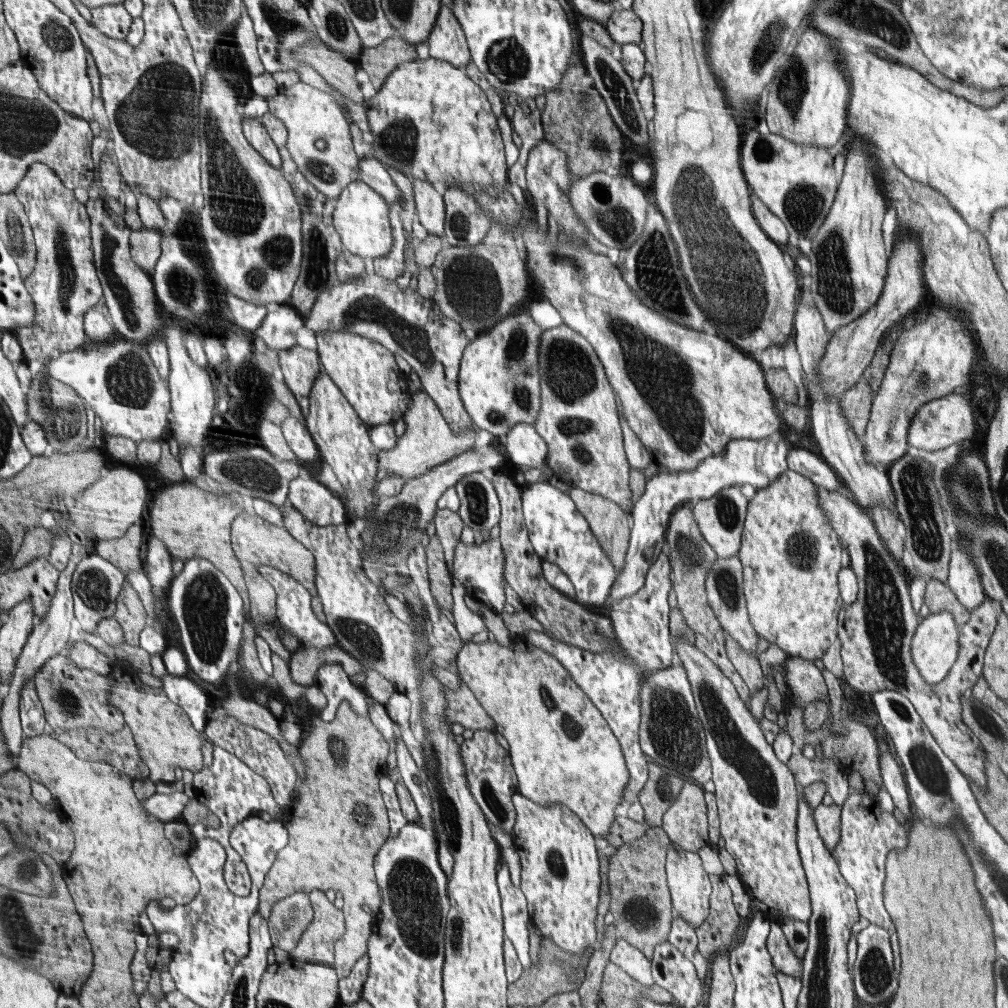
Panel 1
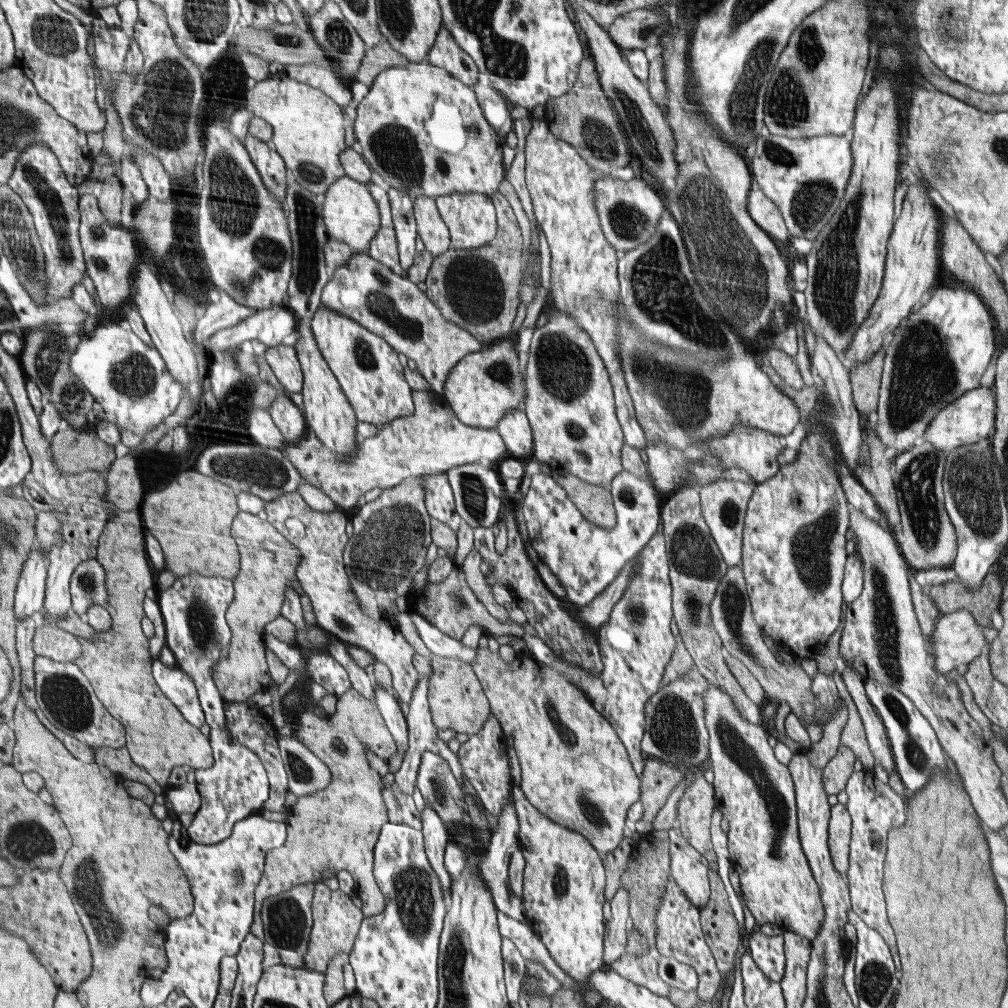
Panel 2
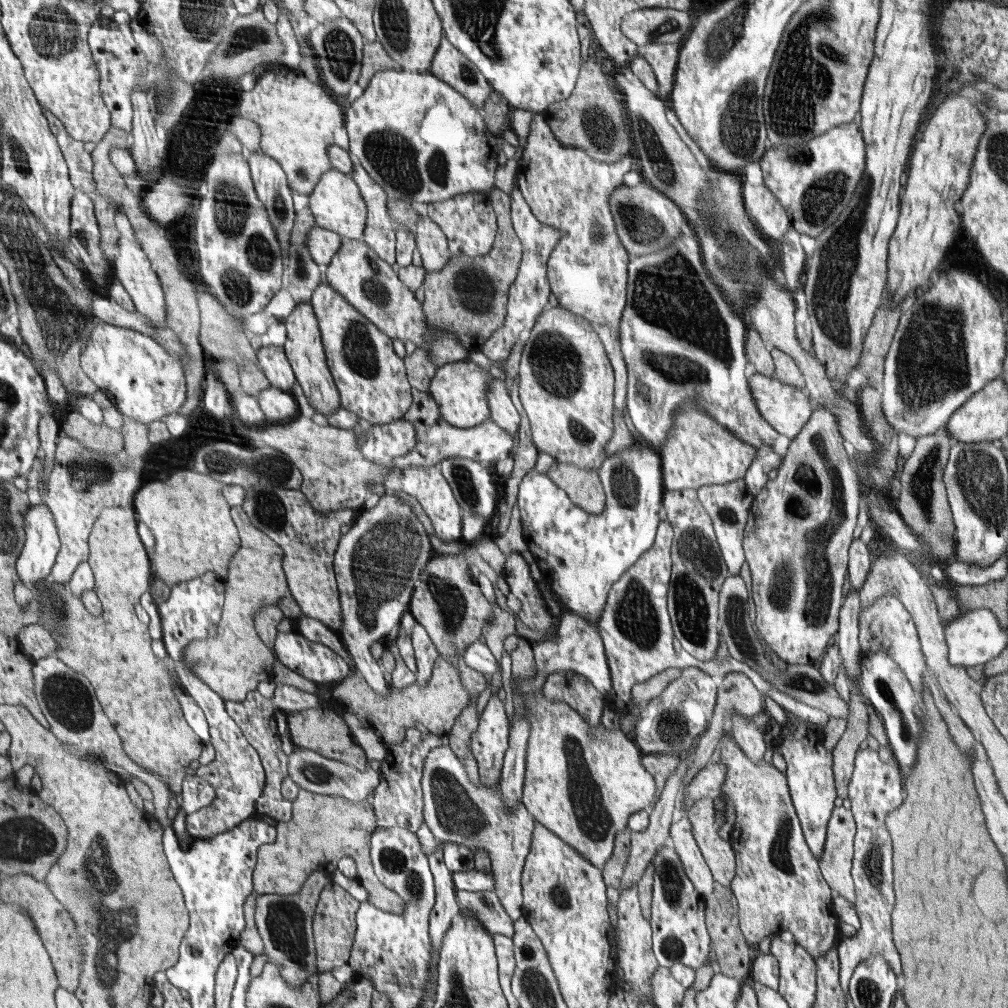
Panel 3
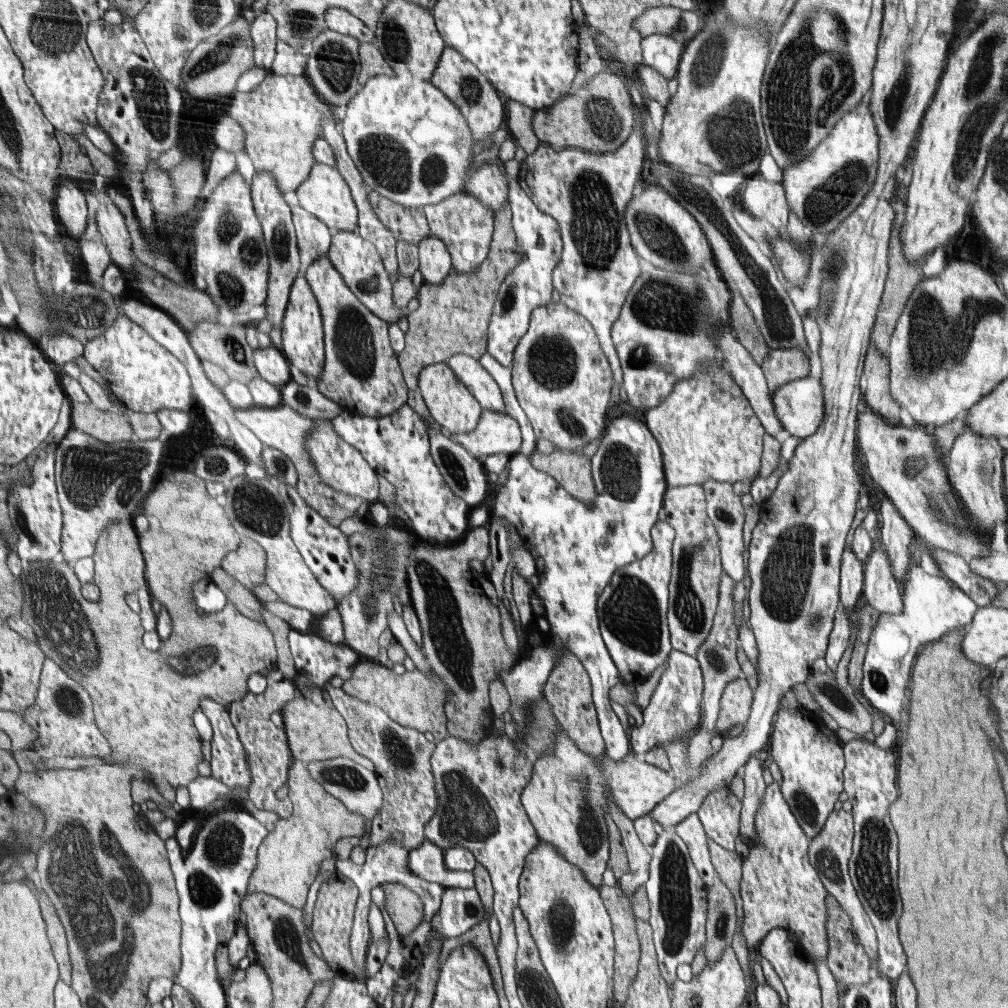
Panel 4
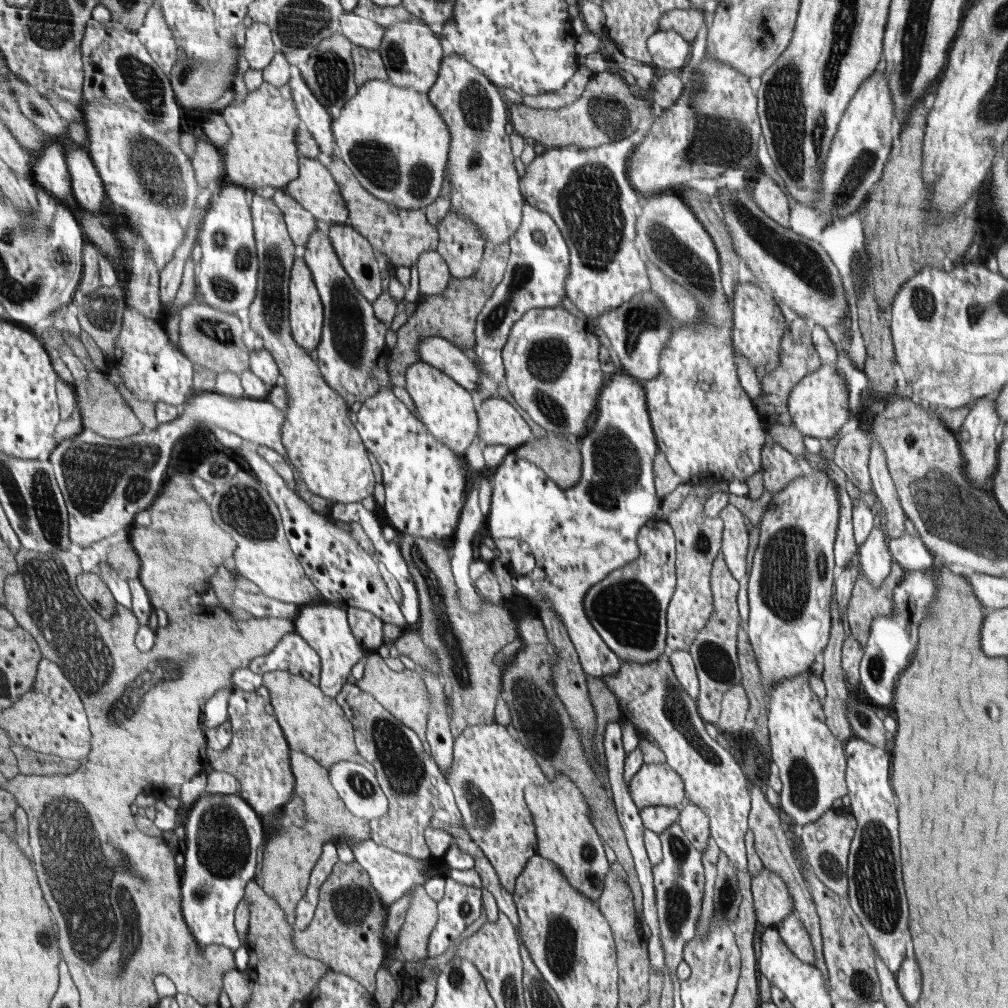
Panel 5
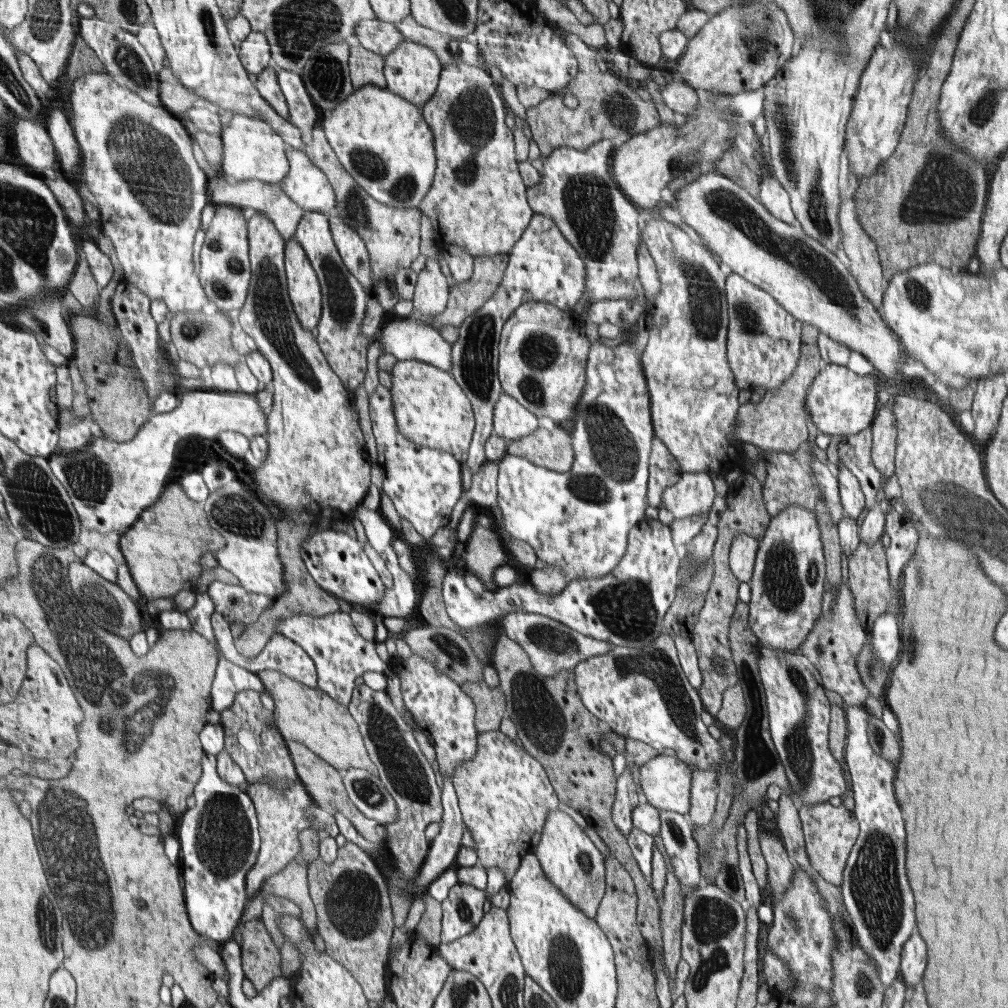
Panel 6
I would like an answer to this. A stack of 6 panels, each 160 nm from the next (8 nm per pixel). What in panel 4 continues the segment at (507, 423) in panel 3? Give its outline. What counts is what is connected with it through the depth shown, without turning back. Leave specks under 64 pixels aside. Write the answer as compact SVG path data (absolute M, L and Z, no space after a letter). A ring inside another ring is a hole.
M458 353L448 357L445 363L452 367L457 378L465 383L477 397L484 410L506 414L504 394L496 379L482 366L479 359L469 354Z

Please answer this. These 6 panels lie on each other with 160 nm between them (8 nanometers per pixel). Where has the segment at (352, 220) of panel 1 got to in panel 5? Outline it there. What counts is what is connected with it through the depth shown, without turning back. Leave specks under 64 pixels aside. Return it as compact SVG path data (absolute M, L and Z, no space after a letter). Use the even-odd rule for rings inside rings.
M300 156L300 160L300 176L286 186L288 194L318 222L324 222L330 227L344 225L350 216L349 206L332 172L318 159Z

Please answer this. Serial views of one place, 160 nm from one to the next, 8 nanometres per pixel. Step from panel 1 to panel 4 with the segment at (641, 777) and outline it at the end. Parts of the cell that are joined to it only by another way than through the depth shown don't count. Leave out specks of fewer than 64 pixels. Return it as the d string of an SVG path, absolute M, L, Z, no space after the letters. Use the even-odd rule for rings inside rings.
M663 519L652 528L654 550L648 556L623 566L613 574L597 600L601 636L613 662L617 664L623 683L638 686L672 654L666 610L668 609L668 582L673 563L674 530Z

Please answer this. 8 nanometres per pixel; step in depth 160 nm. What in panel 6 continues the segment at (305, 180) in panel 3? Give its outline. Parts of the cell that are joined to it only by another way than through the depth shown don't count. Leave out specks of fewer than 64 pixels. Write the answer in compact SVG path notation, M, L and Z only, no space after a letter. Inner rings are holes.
M235 114L221 132L223 160L220 172L232 182L258 180L264 183L280 183L289 175L291 164L285 140L265 119Z

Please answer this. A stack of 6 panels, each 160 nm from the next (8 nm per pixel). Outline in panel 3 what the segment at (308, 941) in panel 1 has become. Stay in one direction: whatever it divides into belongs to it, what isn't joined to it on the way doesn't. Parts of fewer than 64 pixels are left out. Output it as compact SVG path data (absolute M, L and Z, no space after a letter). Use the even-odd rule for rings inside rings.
M334 882L328 883L321 891L315 915L313 916L313 937L317 954L318 972L331 971L349 962L356 937L356 914L360 908L358 900Z

